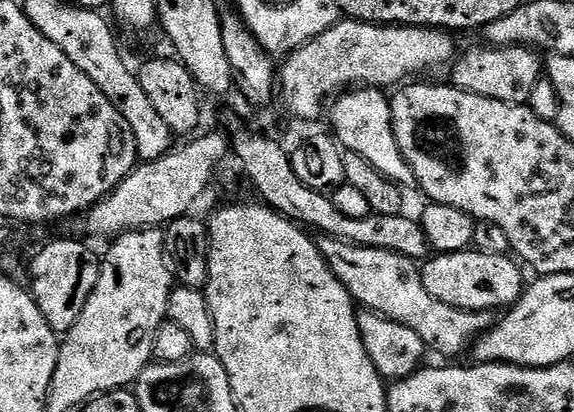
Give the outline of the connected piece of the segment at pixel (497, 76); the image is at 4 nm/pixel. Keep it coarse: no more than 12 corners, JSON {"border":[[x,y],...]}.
{"border":[[470,47],[453,60],[461,91],[529,104],[544,75],[531,48]]}

